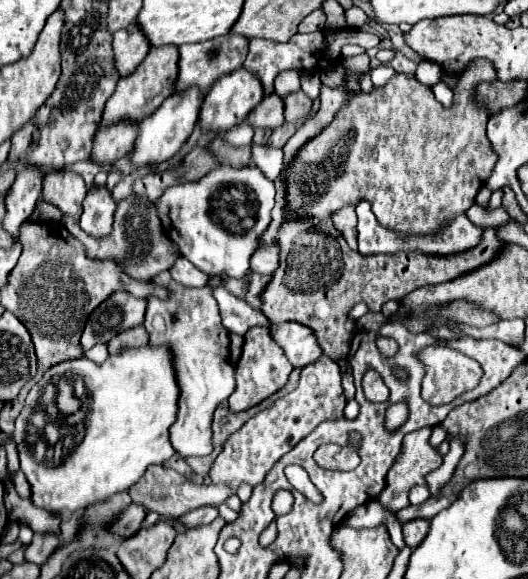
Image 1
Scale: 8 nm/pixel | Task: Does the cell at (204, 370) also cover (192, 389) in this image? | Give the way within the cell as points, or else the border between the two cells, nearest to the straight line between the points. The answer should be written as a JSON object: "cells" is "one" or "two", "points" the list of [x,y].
{"cells":"one","points":[[197,378]]}

